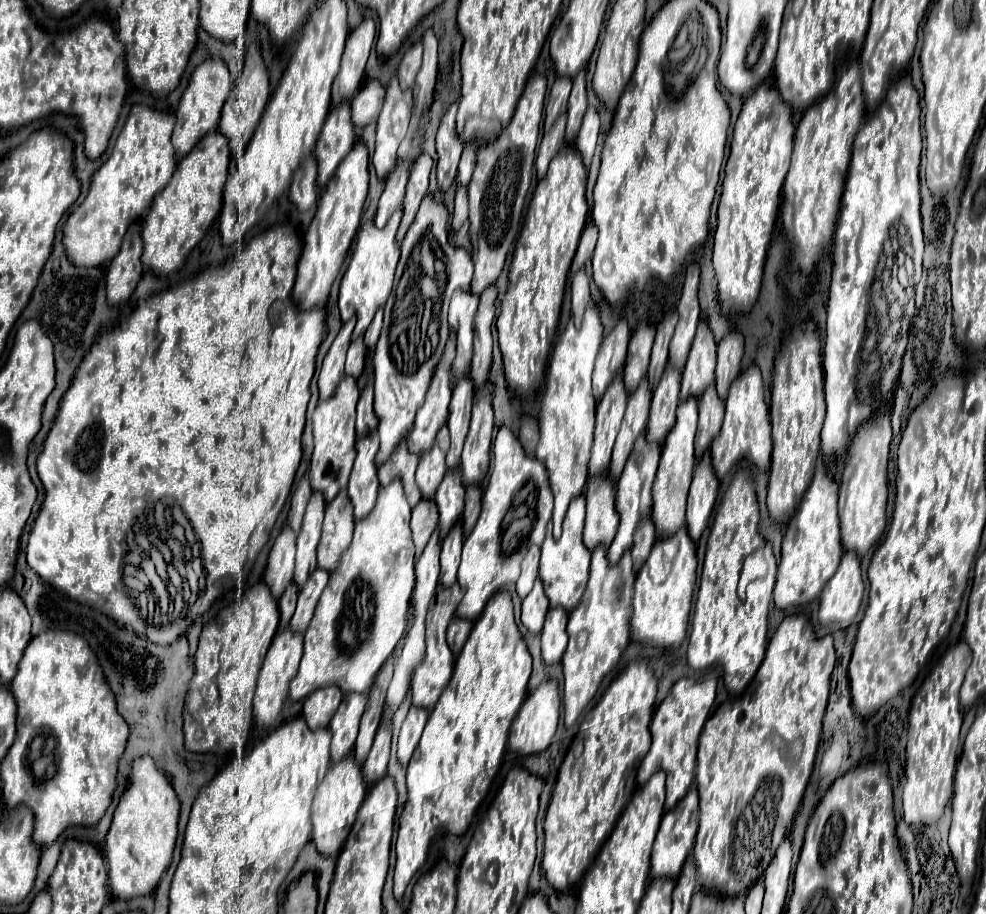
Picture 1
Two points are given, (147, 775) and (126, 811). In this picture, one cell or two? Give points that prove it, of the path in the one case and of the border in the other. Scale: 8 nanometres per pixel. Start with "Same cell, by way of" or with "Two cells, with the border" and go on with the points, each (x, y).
Same cell, by way of (136, 793)

